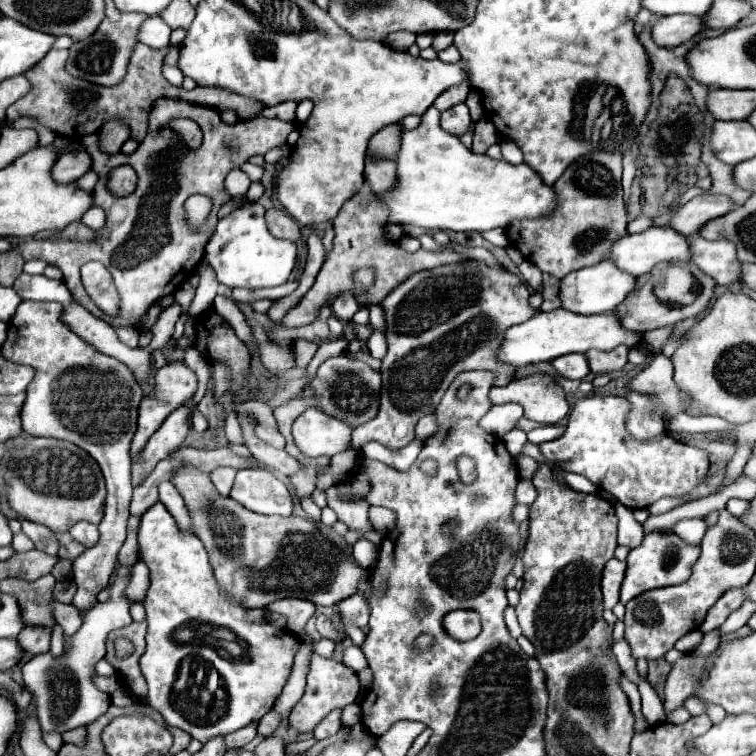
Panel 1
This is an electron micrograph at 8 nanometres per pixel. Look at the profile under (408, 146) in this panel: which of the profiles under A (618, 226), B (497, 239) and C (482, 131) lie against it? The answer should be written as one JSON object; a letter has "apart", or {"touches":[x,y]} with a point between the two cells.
{"A":{"touches":[536,215]},"B":{"touches":[491,228]},"C":{"touches":[477,153]}}

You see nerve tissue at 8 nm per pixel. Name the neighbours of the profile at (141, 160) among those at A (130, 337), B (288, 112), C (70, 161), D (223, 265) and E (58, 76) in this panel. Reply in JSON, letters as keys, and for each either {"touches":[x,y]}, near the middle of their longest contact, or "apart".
{"A":{"touches":[125,327]},"B":{"touches":[276,118]},"C":{"touches":[89,155]},"D":{"touches":[210,237]},"E":{"touches":[173,98]}}

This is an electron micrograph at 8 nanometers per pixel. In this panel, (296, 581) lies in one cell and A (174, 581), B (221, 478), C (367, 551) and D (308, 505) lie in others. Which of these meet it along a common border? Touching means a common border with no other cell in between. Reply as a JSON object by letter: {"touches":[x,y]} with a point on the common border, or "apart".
{"A":{"touches":[214,575]},"B":{"touches":[216,487]},"C":{"touches":[356,561]},"D":{"touches":[311,520]}}

